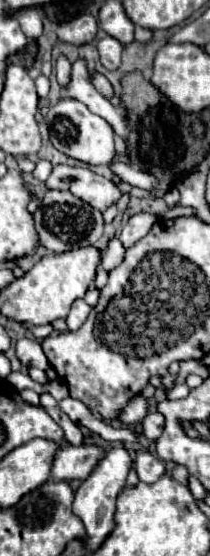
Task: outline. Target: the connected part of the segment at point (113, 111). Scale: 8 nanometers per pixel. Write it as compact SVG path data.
M77 59L73 63L71 79L63 87L63 95L85 103L93 113L97 113L99 117L109 121L109 125L115 129L115 133L119 133L125 139L125 118L122 108L113 106L93 87L93 83L89 79L89 69L87 69L87 61L85 59Z

